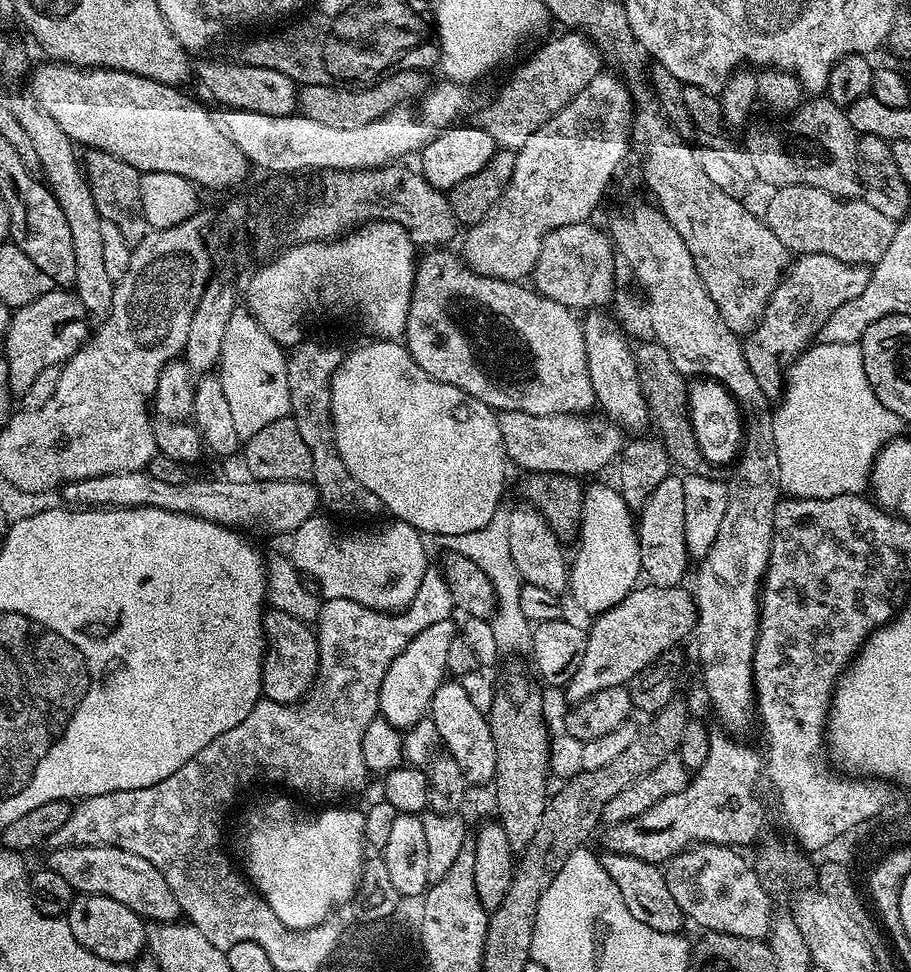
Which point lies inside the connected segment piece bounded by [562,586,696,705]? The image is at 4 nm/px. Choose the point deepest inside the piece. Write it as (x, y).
(628, 638)

